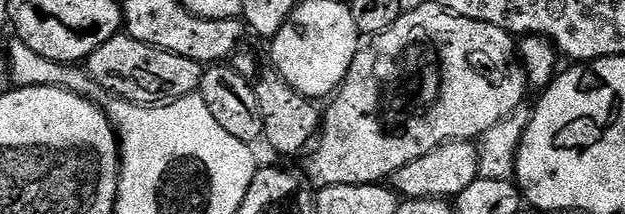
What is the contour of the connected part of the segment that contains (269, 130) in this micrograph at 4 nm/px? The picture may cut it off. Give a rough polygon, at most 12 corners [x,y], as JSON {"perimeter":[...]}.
{"perimeter":[[247,49],[233,67],[253,78],[262,139],[283,156],[306,153],[320,109]]}

